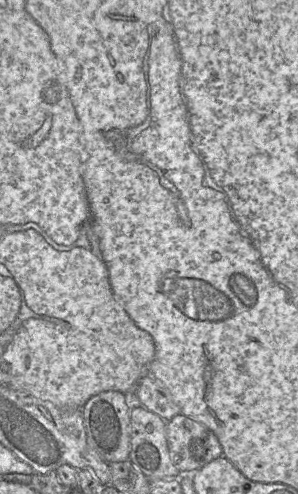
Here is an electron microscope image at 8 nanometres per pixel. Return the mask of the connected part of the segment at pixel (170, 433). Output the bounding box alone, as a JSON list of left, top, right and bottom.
[167,413,223,475]

